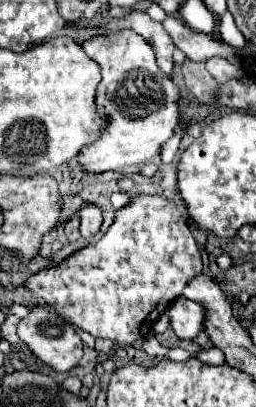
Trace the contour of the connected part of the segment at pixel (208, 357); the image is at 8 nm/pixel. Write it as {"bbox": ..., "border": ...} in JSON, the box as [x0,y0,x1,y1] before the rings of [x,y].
{"bbox":[197,348,225,364],"border":[[[209,348],[209,350],[201,350],[199,354],[197,354],[197,358],[201,360],[201,362],[205,362],[205,364],[225,364],[225,356],[223,356],[223,352],[219,350],[219,348]]]}

